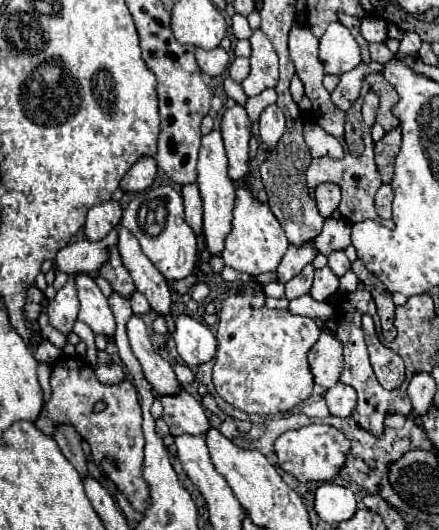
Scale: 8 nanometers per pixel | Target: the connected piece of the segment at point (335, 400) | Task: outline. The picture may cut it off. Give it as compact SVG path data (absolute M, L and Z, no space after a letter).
M337 382L333 388L329 388L325 392L325 402L329 406L329 412L333 416L351 416L353 408L355 408L355 402L357 402L357 394L351 386L343 384L343 382Z

